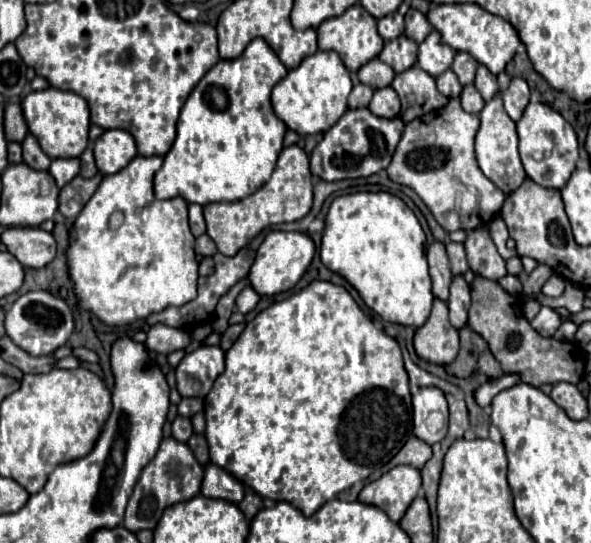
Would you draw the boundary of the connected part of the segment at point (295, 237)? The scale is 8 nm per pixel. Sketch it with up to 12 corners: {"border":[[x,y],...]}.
{"border":[[271,231],[249,271],[267,297],[293,289],[315,243],[299,231]]}

